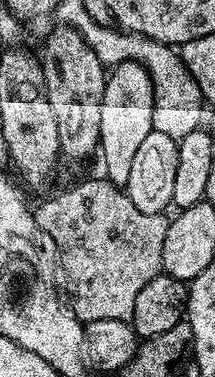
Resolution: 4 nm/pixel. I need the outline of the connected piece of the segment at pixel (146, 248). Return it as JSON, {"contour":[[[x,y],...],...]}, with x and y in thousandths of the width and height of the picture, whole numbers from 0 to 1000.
{"contour":[[[488,477],[381,480],[153,557],[181,621],[233,626],[270,668],[260,714],[330,788],[321,817],[400,851],[586,851],[651,761],[753,724],[749,645],[777,589],[651,560],[553,493]]]}

